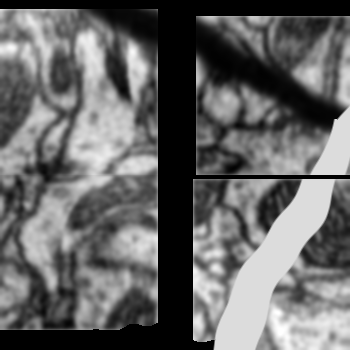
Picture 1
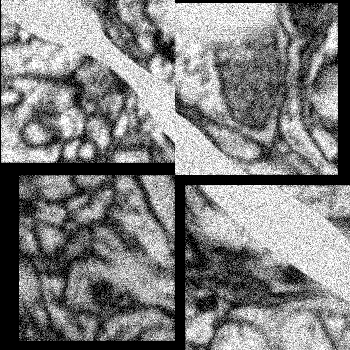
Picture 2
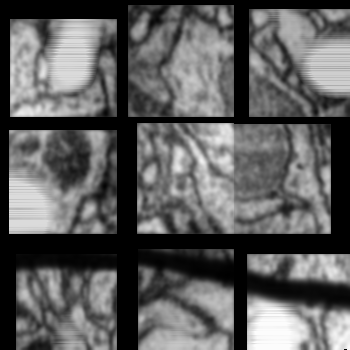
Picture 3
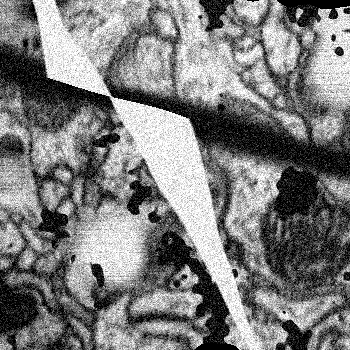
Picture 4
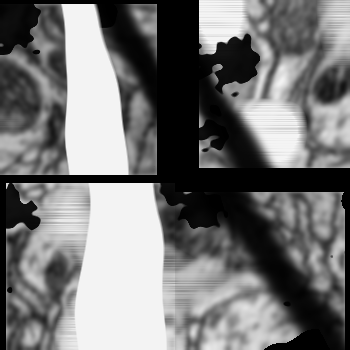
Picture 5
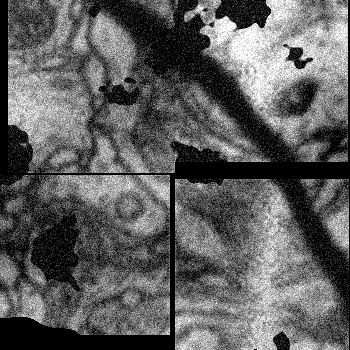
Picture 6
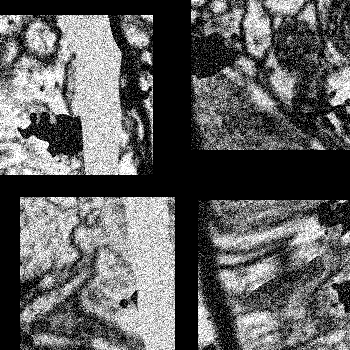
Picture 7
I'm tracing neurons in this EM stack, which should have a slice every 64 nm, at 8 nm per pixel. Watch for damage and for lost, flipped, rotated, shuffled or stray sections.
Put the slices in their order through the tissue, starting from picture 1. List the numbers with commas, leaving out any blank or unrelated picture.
1, 4, 5, 3, 2, 7, 6

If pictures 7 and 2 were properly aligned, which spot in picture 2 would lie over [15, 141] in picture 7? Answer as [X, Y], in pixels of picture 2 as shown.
[25, 80]

